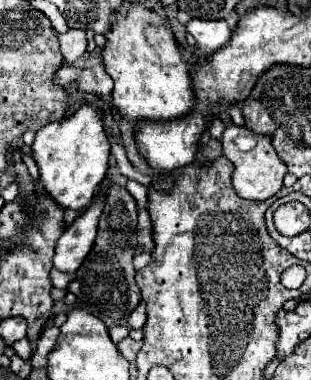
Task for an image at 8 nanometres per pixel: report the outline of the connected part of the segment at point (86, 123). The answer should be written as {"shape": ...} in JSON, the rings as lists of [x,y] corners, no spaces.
{"shape":[[[82,105],[80,109],[76,109],[72,113],[72,117],[64,117],[60,121],[48,123],[42,129],[36,131],[34,143],[32,143],[32,151],[34,151],[34,159],[38,163],[40,169],[40,181],[44,185],[44,191],[50,193],[54,197],[54,201],[64,207],[64,209],[74,209],[80,211],[84,207],[90,205],[96,187],[102,183],[106,171],[108,171],[108,157],[110,157],[110,139],[104,131],[104,111],[96,105]]]}

